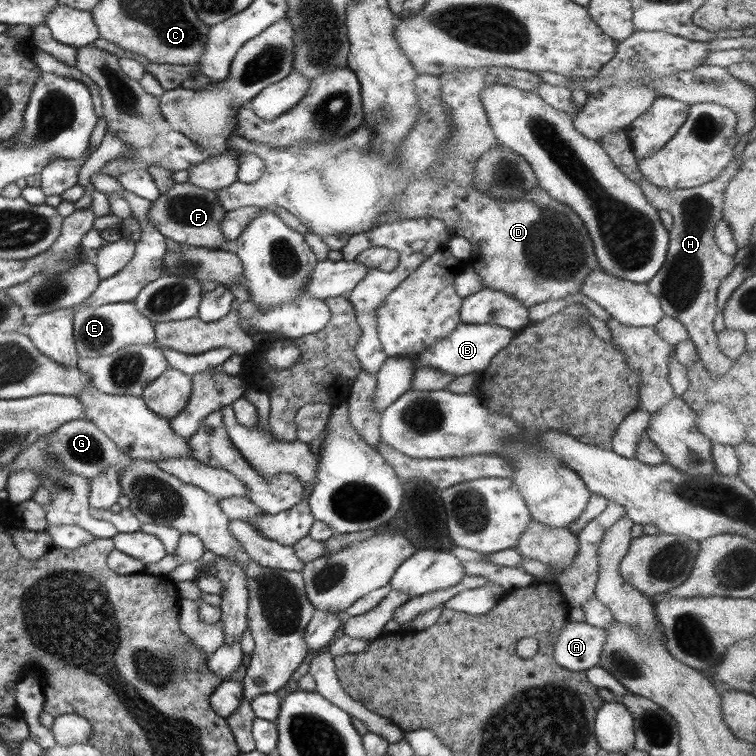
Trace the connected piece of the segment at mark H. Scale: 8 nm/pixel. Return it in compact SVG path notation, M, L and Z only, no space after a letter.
M731 159L725 168L713 179L701 186L683 189L667 189L665 187L657 187L651 185L649 181L641 177L641 181L636 182L636 186L641 188L642 196L647 200L648 204L655 208L658 212L667 212L672 217L672 228L668 231L668 248L664 264L661 269L646 283L648 291L657 297L660 302L660 308L664 315L671 316L685 327L688 339L693 342L696 354L703 361L703 365L707 371L711 373L711 377L721 377L729 367L732 360L727 358L718 348L716 340L717 334L711 329L711 322L718 310L716 309L717 287L721 284L721 280L728 276L733 268L737 265L734 258L728 254L723 254L721 250L713 243L713 228L715 224L722 218L722 195L723 190L738 171L737 161Z

